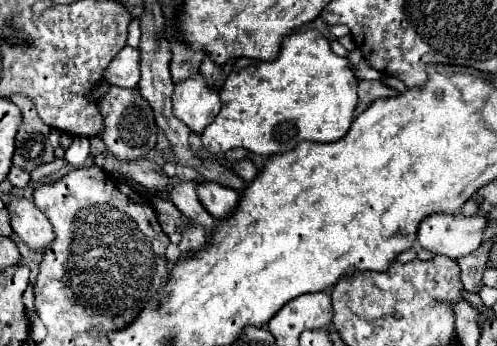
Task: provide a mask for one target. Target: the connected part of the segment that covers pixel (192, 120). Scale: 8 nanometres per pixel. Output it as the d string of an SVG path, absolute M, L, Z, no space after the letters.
M201 74L177 84L173 92L173 114L193 132L201 134L221 108L219 92L209 90Z

